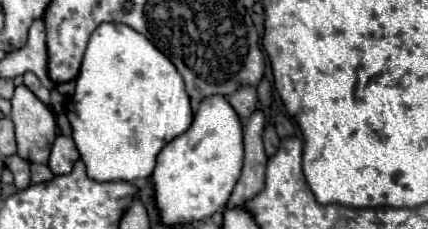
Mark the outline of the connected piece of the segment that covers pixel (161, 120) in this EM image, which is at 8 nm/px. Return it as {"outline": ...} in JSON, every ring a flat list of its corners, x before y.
{"outline":[[105,22,99,24,89,38,81,72,75,80,75,92,67,102,67,118,73,126,73,140,77,144,81,160,87,166,87,176,95,182,131,182,151,176,159,150,189,128,189,124,193,122,193,112,183,78,171,64,171,60,167,60,167,56,163,56,163,52,159,52,137,30,125,24]]}

